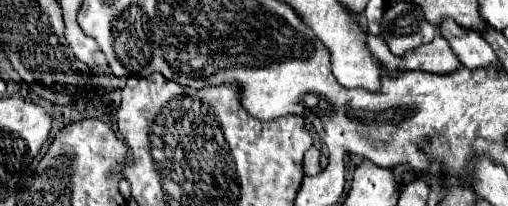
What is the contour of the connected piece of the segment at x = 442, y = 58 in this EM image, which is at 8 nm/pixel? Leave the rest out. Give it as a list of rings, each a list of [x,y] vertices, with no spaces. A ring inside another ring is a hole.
[[[365,34],[365,42],[371,54],[379,58],[379,62],[385,64],[385,70],[391,74],[397,70],[425,70],[435,74],[451,74],[463,68],[463,64],[451,50],[449,42],[443,40],[441,34],[437,34],[433,42],[419,46],[417,50],[413,50],[411,54],[405,54],[403,58],[393,56],[391,50],[387,50],[387,44],[383,44],[383,38],[379,36]]]

